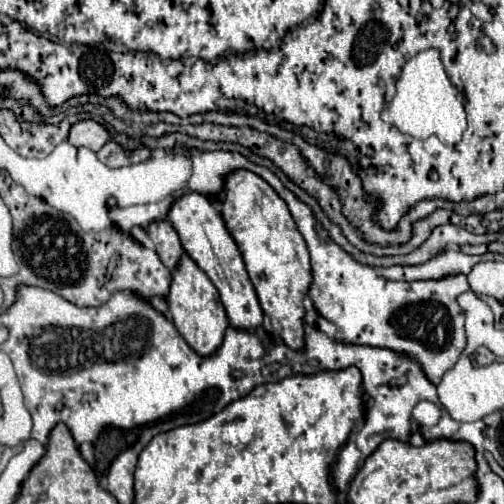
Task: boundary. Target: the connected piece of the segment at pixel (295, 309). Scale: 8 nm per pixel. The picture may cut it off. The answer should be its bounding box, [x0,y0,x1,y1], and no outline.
[222,170,312,350]

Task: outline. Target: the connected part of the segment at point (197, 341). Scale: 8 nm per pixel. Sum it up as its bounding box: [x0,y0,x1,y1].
[168,254,228,356]

